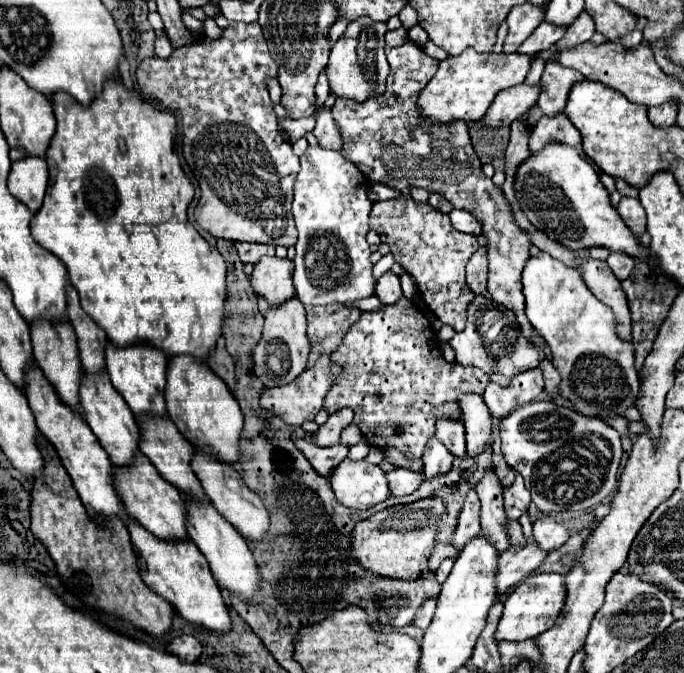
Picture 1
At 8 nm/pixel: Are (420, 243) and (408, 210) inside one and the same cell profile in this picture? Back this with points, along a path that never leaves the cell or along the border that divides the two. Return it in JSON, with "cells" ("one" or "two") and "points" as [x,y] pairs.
{"cells":"one","points":[[417,243],[408,235],[413,227]]}

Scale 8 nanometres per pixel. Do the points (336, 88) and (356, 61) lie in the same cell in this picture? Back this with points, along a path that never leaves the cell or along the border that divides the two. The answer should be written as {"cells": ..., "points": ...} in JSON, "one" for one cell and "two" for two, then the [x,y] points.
{"cells":"one","points":[[344,69]]}

